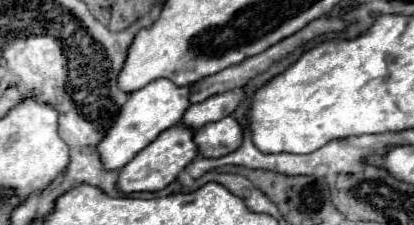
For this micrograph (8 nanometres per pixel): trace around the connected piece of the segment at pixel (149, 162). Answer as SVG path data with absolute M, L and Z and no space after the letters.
M182 125L178 127L170 127L164 133L160 133L152 143L148 143L140 153L136 153L136 157L120 169L118 173L118 181L116 181L116 191L122 195L128 193L138 193L138 191L160 191L166 185L170 185L176 175L196 157L196 145L192 141L192 131L190 129L182 129Z

